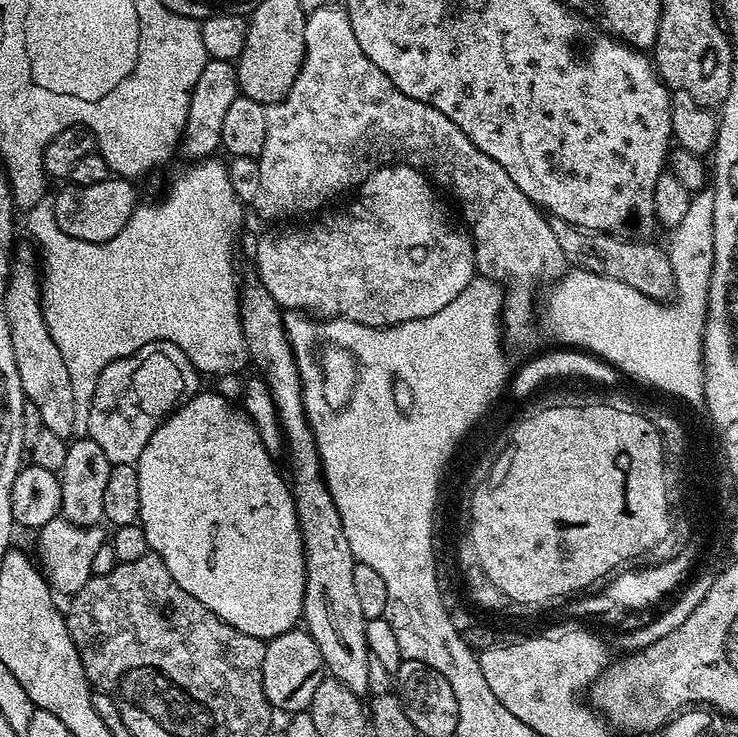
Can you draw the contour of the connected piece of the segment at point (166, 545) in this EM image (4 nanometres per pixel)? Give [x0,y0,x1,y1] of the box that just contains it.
[136,390,306,641]

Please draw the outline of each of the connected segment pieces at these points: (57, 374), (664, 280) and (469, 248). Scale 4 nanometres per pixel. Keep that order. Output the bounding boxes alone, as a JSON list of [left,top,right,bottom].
[[6,259,74,437],[552,219,676,302],[254,162,477,330]]

